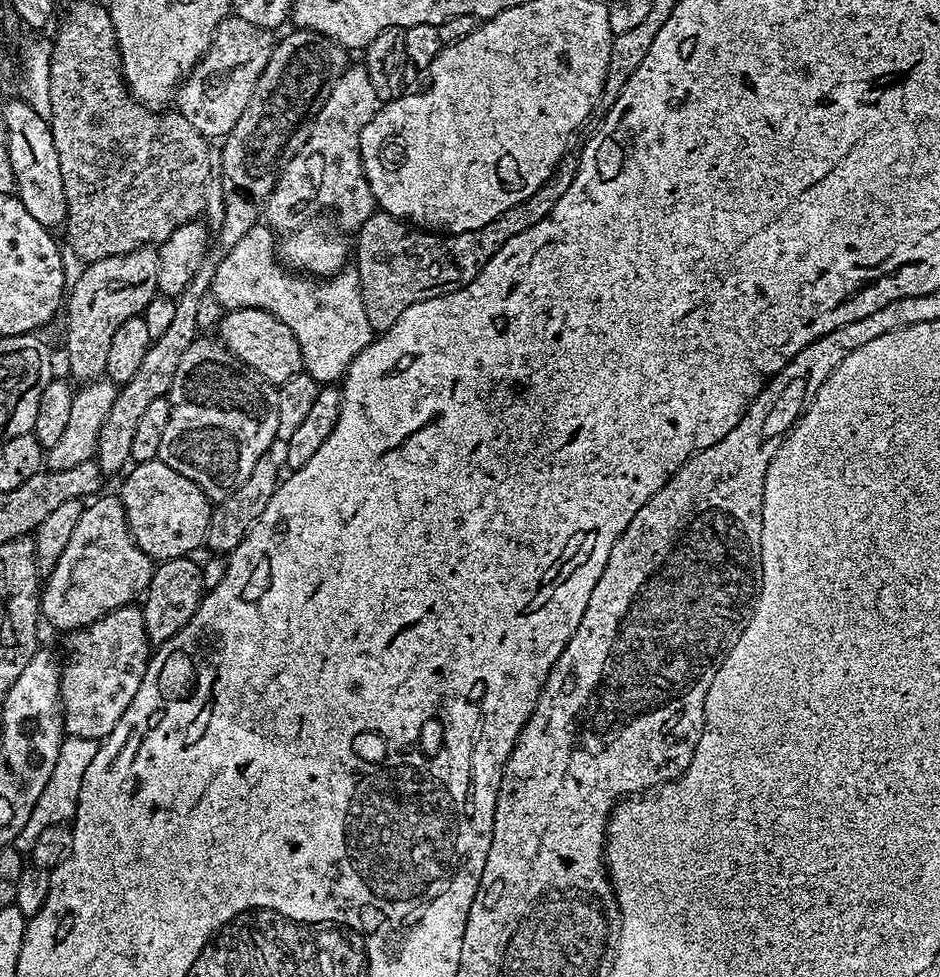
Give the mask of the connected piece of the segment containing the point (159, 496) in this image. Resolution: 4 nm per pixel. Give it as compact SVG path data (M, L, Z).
M158 458L137 464L131 470L132 473L129 471L123 477L124 485L118 489L118 495L124 507L128 529L136 545L156 562L173 560L179 556L191 557L192 551L198 546L201 547L207 538L207 528L211 526L213 501L208 499L208 495L197 484L190 482L190 478L178 474L178 470L166 466L166 462Z

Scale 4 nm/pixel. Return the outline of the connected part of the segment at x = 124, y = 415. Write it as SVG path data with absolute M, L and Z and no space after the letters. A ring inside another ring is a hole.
M212 250L207 253L202 266L191 278L189 285L180 296L175 297L174 318L170 322L170 327L162 334L155 336L151 346L146 350L146 355L142 358L142 363L138 366L138 371L134 373L134 378L130 378L130 382L119 385L114 406L110 406L110 414L102 426L96 443L94 459L102 473L125 471L124 463L127 465L132 458L130 445L134 439L134 429L138 427L143 412L149 408L150 402L154 402L154 398L168 395L170 386L174 382L174 374L178 374L178 362L182 362L182 354L190 350L190 346L201 331L198 326L198 302L212 291L214 270L218 266L220 257L219 251Z

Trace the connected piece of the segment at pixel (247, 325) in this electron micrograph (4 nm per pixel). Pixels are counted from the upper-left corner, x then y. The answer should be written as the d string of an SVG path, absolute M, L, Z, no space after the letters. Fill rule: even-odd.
M233 308L225 311L218 325L218 339L246 367L277 386L303 369L302 350L298 350L298 340L290 334L290 326L266 310Z

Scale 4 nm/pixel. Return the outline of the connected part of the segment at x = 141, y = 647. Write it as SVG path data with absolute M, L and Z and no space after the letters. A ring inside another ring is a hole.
M135 603L124 604L112 612L98 618L85 628L78 628L67 633L68 641L64 648L68 651L68 660L63 661L60 669L60 704L64 707L64 731L68 736L90 738L97 742L109 736L118 726L118 718L126 714L126 706L134 702L138 686L148 669L150 659L150 641L146 634L143 607Z

